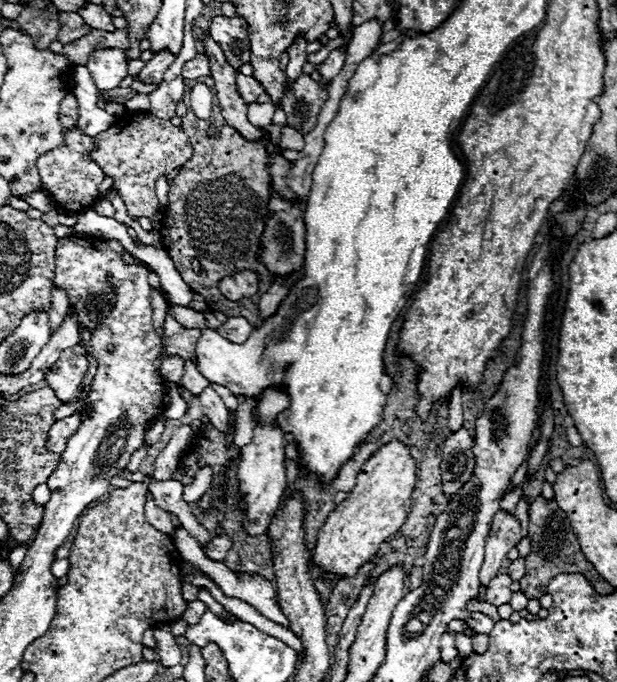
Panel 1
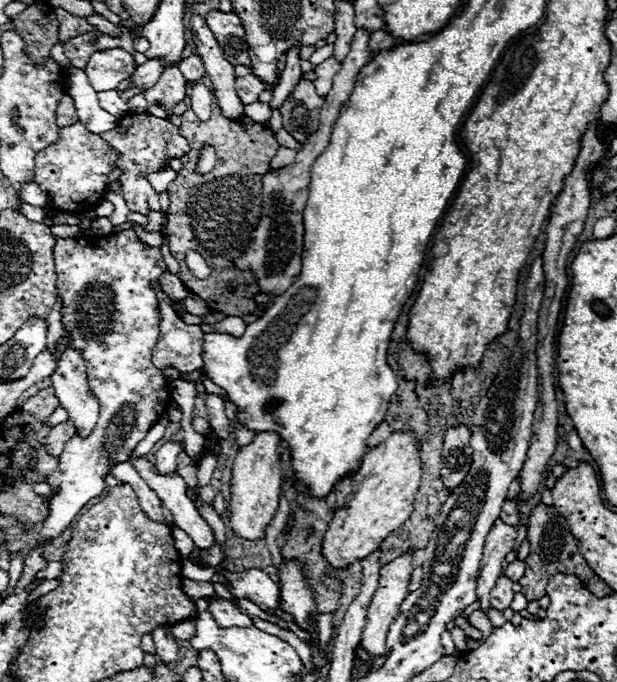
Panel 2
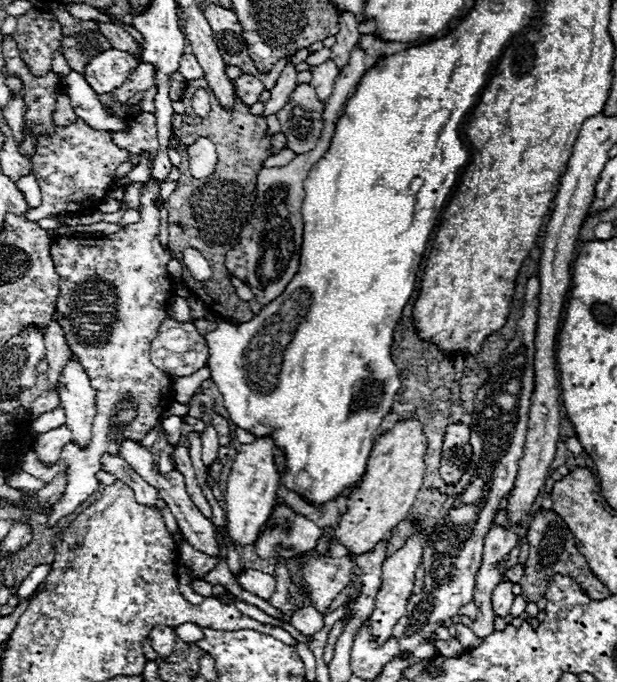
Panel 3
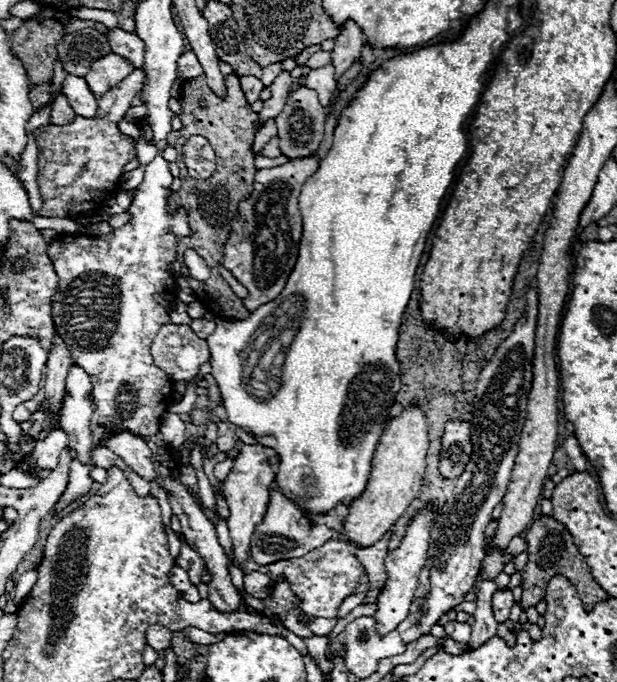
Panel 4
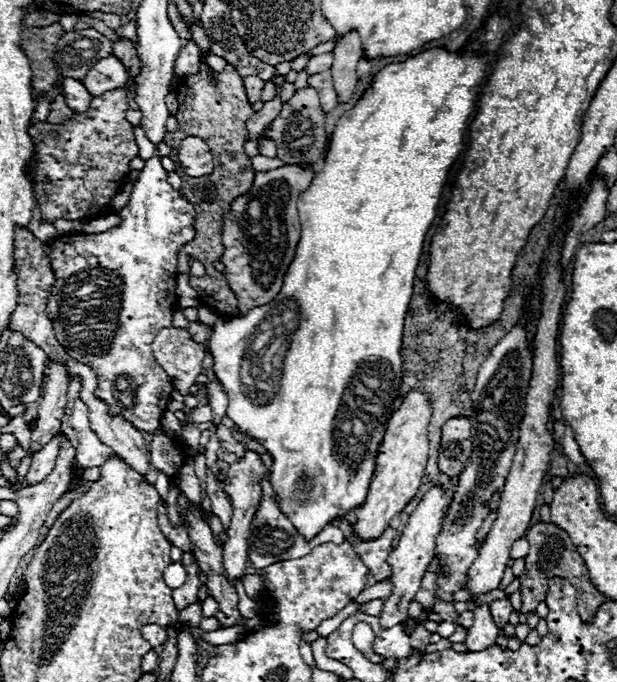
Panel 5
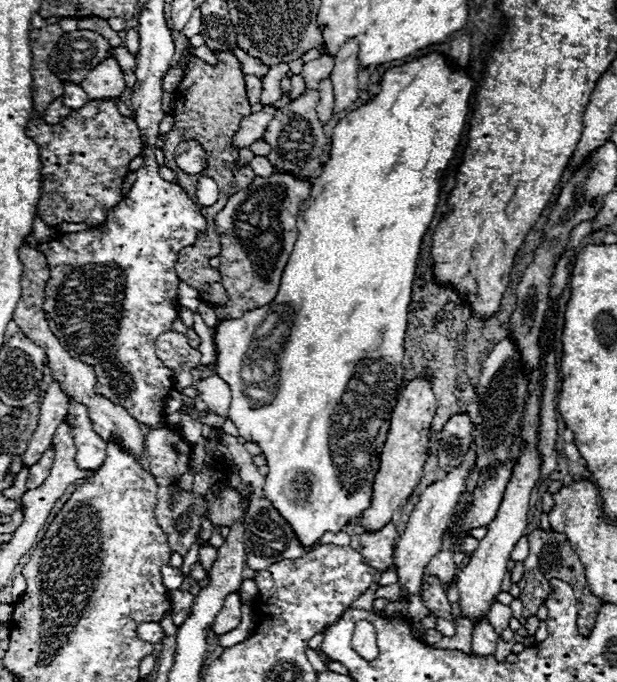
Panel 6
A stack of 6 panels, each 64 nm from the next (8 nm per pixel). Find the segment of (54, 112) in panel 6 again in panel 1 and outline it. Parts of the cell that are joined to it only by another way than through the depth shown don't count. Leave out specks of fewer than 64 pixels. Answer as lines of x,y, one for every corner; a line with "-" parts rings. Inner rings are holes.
66,94
58,114
60,114
60,122
62,122
64,128
72,128
76,124
76,120
78,120
78,100
74,98
74,94

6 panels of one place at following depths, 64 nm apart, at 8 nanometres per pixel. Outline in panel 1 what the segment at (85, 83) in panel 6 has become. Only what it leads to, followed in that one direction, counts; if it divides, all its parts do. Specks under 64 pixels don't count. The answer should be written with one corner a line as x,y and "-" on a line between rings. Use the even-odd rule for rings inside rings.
120,48
94,50
86,66
98,90
112,90
128,76
128,62

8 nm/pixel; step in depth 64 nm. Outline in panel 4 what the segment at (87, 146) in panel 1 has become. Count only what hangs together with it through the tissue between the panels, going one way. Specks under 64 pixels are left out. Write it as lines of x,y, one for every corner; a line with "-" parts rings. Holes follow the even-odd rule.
136,68
120,86
110,88
98,98
98,118
94,120
76,116
70,124
48,124
34,130
38,142
38,188
42,194
42,208
36,216
82,216
90,210
98,210
106,196
114,194
116,182
122,176
122,166
136,158
134,144
128,136
118,132
116,122
124,118
126,110
132,106
130,102
144,88
144,78
144,70

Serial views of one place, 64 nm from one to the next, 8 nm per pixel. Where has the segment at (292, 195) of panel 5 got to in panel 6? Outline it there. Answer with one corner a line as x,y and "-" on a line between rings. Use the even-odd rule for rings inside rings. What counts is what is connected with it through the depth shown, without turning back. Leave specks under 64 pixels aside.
270,174
268,178
256,176
248,190
228,198
222,212
216,216
220,234
220,276
230,296
226,308
214,306
220,320
240,318
244,312
270,304
280,288
282,272
294,250
298,236
296,218
298,206
310,194
310,182
302,182
292,174

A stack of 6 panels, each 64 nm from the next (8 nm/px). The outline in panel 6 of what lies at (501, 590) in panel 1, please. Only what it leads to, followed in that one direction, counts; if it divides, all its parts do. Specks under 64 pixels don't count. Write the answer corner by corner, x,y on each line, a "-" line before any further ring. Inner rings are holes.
494,602
488,610
488,620
494,626
494,630
500,634
504,628
508,628
508,620
512,618
512,610
510,606
502,604
502,602

